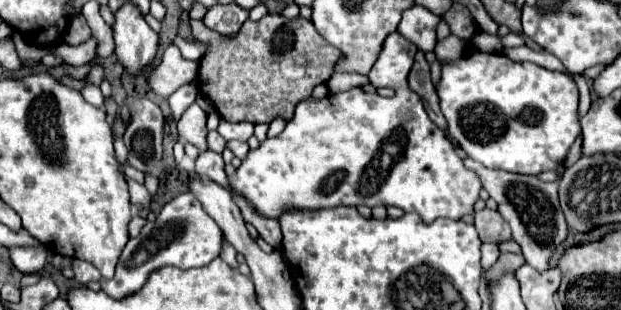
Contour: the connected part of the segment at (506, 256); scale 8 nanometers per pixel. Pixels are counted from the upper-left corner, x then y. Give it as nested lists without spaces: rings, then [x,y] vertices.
[[[501,253],[499,259],[495,261],[495,265],[491,265],[485,273],[485,283],[491,285],[491,281],[495,281],[495,277],[499,277],[499,273],[507,273],[507,271],[515,271],[523,265],[523,255],[515,255],[515,253]]]

